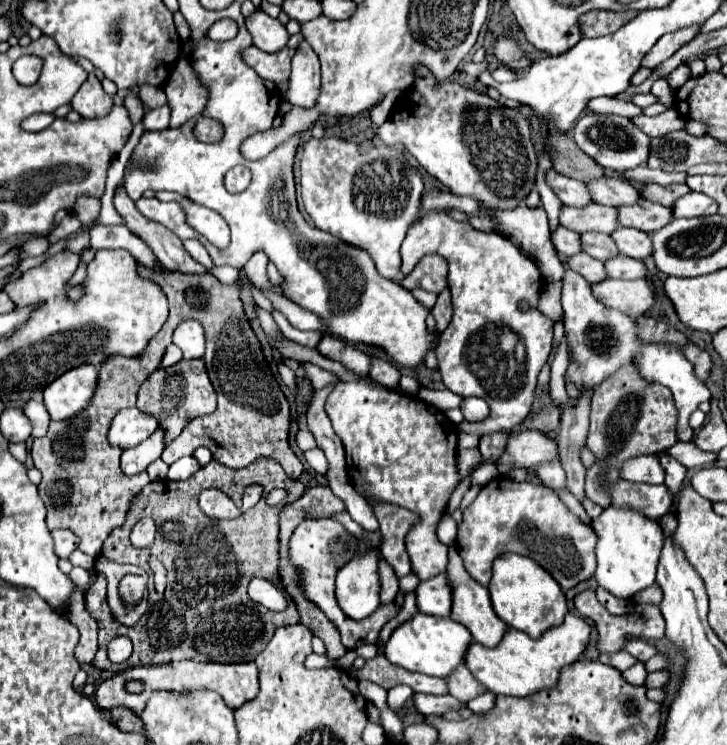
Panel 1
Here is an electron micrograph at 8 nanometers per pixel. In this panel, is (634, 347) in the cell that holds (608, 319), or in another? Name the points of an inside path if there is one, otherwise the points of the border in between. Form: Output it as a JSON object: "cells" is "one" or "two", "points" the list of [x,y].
{"cells":"one","points":[[619,330]]}

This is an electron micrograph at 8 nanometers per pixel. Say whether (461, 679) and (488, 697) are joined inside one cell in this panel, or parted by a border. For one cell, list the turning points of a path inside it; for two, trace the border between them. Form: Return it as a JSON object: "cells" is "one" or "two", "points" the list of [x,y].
{"cells":"two","points":[[467,704],[472,698],[475,698],[478,694],[484,692],[485,689]]}

